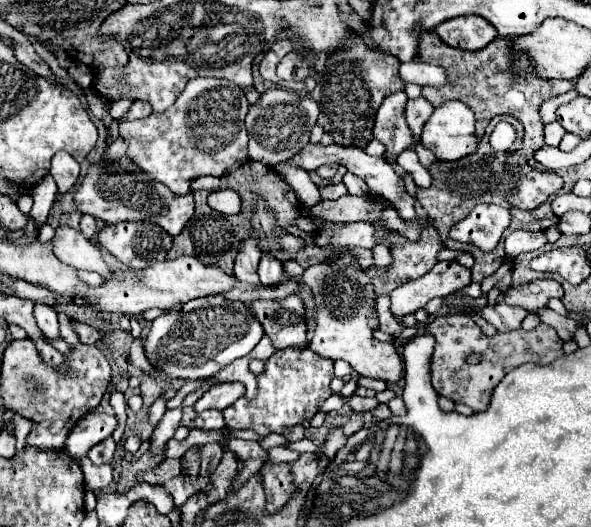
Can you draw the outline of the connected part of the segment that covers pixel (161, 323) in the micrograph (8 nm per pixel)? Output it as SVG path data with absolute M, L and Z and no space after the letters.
M210 295L188 301L180 311L164 313L154 319L144 349L148 361L170 377L208 379L234 359L248 355L262 337L264 327L260 325L248 303L230 301L222 295Z

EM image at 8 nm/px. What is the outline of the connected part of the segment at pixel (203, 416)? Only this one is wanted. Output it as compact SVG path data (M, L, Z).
M208 409L208 411L200 413L194 425L196 425L198 429L206 429L206 431L212 431L212 429L224 429L224 427L226 427L224 417L222 417L222 411L218 411L218 409Z

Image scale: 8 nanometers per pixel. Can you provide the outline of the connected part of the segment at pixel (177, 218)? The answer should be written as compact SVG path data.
M128 155L118 161L96 161L88 169L80 189L74 193L74 203L80 213L102 219L104 223L150 221L166 229L172 237L176 237L194 215L192 193L174 195L164 183L142 177L142 169L136 167Z

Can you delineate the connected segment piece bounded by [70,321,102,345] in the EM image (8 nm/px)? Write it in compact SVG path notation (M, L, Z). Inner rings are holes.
M70 321L70 323L72 323L72 329L76 331L76 335L78 335L80 343L94 345L94 343L98 343L98 341L102 339L102 333L100 333L100 331L96 331L96 329L94 329L94 327L90 327L90 325L80 323L80 321Z

